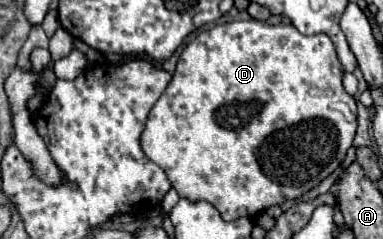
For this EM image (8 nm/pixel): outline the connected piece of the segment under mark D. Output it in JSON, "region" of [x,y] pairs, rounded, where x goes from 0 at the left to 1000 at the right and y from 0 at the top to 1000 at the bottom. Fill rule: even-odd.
{"region":[[[640,84],[640,92],[593,92],[556,109],[551,126],[525,134],[509,167],[499,167],[462,259],[457,310],[420,393],[420,410],[405,427],[384,485],[384,519],[368,552],[368,619],[379,653],[415,686],[436,745],[446,753],[452,787],[467,803],[473,828],[488,828],[499,845],[546,845],[561,862],[577,895],[582,921],[603,929],[619,921],[624,904],[650,904],[666,912],[681,895],[681,879],[697,879],[708,862],[739,854],[744,837],[770,837],[822,787],[838,753],[849,753],[859,728],[869,728],[880,703],[896,695],[901,636],[922,603],[927,544],[932,544],[932,427],[916,393],[901,385],[896,368],[896,285],[885,259],[885,234],[875,218],[875,184],[864,184],[864,159],[854,142],[822,142],[822,151],[786,151],[770,109],[702,109],[676,84]]]}

